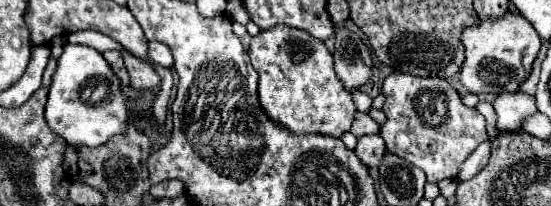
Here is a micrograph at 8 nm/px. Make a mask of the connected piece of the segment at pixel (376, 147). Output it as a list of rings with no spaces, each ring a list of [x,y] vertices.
[[[366,134],[358,138],[358,144],[354,148],[354,154],[366,164],[366,166],[378,166],[382,156],[386,152],[384,140],[378,134]]]

